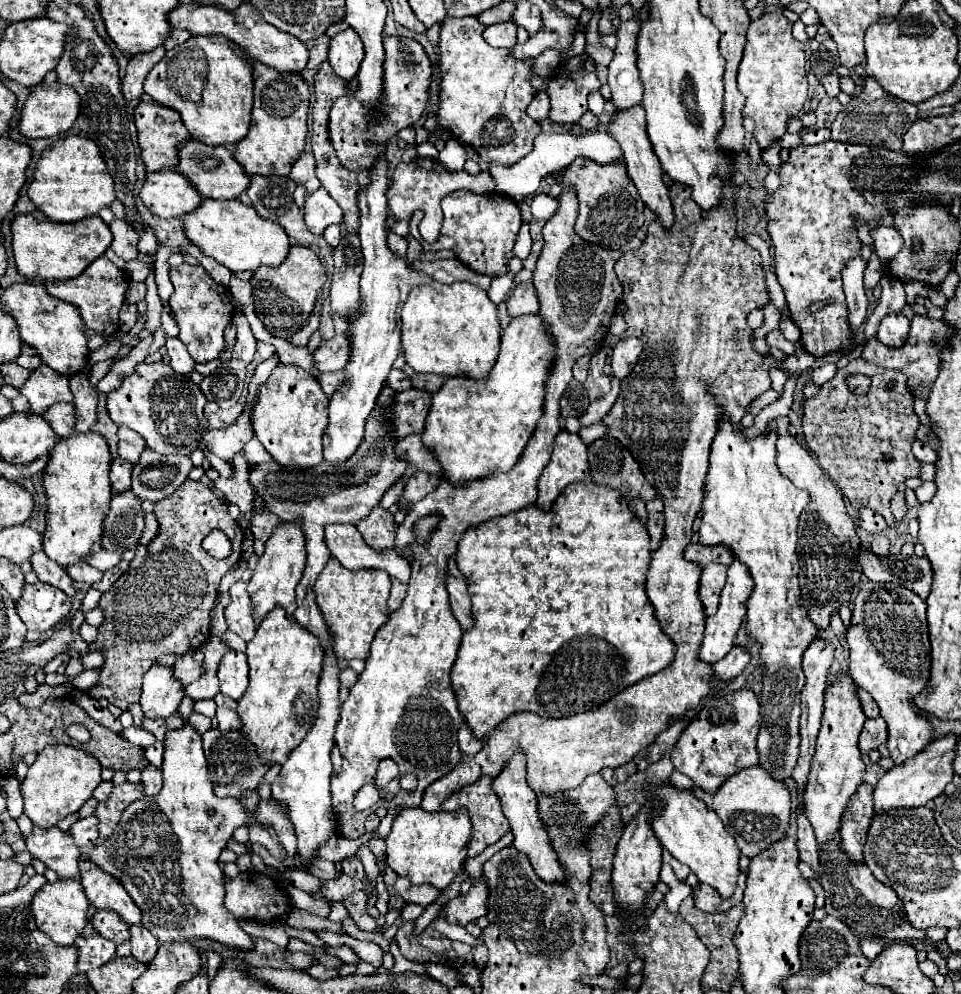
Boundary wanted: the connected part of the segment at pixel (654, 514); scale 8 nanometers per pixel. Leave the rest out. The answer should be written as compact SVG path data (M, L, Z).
M652 500L652 502L646 502L646 510L648 510L648 522L646 522L646 528L648 528L648 534L650 534L650 550L654 552L662 538L664 538L664 508L662 508L662 500Z

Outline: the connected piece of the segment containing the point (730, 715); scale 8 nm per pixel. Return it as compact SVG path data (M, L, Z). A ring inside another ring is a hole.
M740 688L734 692L720 692L706 700L704 708L684 728L670 758L678 772L694 780L698 788L714 794L724 780L736 772L758 764L756 736L760 730L760 704L752 690Z

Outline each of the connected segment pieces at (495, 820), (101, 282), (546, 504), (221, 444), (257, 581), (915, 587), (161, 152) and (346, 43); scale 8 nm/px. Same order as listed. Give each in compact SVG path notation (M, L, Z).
M482 776L476 784L460 788L444 804L442 810L454 812L466 808L472 818L472 840L468 844L468 858L480 854L486 846L498 842L510 828L500 810L500 800L492 790L492 778Z
M100 256L98 260L94 260L78 278L62 280L62 282L46 282L46 290L54 298L74 304L80 310L84 318L84 326L88 330L94 330L96 334L102 334L106 338L118 332L120 328L118 312L124 304L124 294L128 290L128 276L124 270L114 266L106 256Z
M560 432L554 440L554 452L538 480L538 500L544 512L552 510L558 494L572 482L590 482L588 448L578 434Z
M248 406L234 424L226 426L226 428L218 428L218 430L206 430L204 432L204 440L208 442L208 448L212 454L216 454L222 460L232 458L234 454L242 452L244 444L254 436L252 430L252 422L250 422L250 412L252 408Z
M282 522L274 530L270 540L266 542L266 550L258 558L258 564L254 568L254 576L248 582L248 594L252 600L252 618L254 618L256 628L266 618L266 614L276 606L284 608L286 616L292 618L292 614L296 610L294 588L302 578L304 566L306 566L306 548L304 548L304 534L300 532L300 522L290 522L290 524Z
M860 544L858 562L862 566L862 574L872 582L892 582L910 588L922 600L928 598L932 586L932 566L928 558L918 556L902 556L902 554L886 554L878 556L868 546Z
M140 102L134 108L134 124L138 130L138 146L140 146L142 160L146 164L146 172L156 172L160 168L176 168L178 164L176 146L188 140L188 130L184 128L184 124L180 124L176 112L172 112L172 108L162 108L156 102Z
M346 28L344 32L336 34L330 40L328 62L334 68L334 72L344 80L350 80L356 76L362 58L364 58L364 46L360 36L352 28Z

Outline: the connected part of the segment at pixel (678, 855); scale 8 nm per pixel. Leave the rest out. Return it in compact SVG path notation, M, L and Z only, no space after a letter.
M670 782L650 790L648 798L660 798L664 802L664 808L654 810L652 818L652 830L658 836L662 848L668 850L678 862L690 866L700 882L716 888L722 900L730 898L736 890L740 874L740 848L726 832L716 812L708 810L702 800L696 800L692 790L676 790Z

